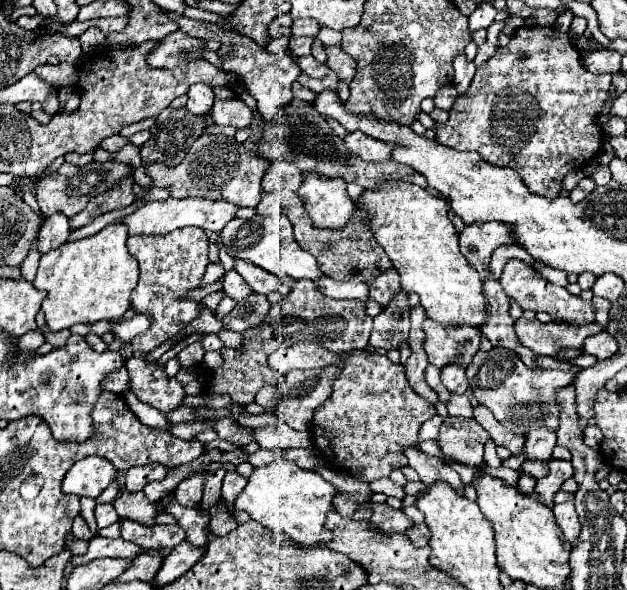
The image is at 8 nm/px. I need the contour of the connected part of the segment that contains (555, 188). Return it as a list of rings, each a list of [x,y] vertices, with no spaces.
[[[522,26],[512,34],[508,46],[498,48],[496,54],[476,70],[466,94],[458,96],[450,108],[450,120],[436,124],[436,140],[460,152],[474,150],[496,166],[512,166],[532,194],[556,198],[562,190],[562,178],[570,170],[586,166],[604,142],[598,116],[608,98],[610,84],[610,74],[592,74],[586,70],[568,34],[558,32],[554,26]]]

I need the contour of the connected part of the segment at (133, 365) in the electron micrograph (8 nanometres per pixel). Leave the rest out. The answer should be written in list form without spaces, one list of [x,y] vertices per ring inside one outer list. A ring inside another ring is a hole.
[[[142,360],[126,362],[130,374],[130,390],[138,396],[138,400],[158,408],[160,412],[168,412],[180,406],[184,388],[178,380],[168,380],[164,368],[158,364],[148,364]]]

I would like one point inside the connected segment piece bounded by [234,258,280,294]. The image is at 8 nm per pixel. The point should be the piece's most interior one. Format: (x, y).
(261, 281)

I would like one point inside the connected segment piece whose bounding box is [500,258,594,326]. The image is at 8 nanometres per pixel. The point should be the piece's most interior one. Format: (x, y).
(520, 281)

